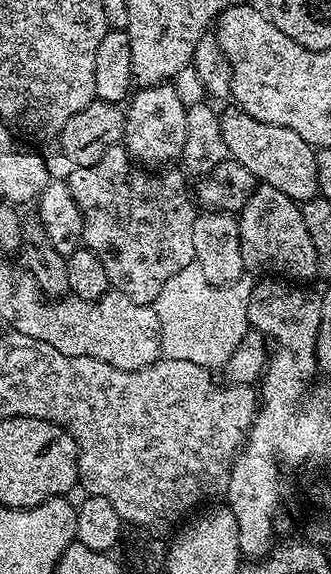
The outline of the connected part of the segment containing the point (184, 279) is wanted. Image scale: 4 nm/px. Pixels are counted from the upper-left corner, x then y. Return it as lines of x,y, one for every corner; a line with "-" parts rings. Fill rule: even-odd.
196,265
183,267
179,275
171,275
159,291
155,308
161,324
161,352
171,359
185,359
199,363
213,371
231,359
231,351
239,347
239,339
250,332
247,303
255,284
252,276
240,277
233,285
207,283
201,268

